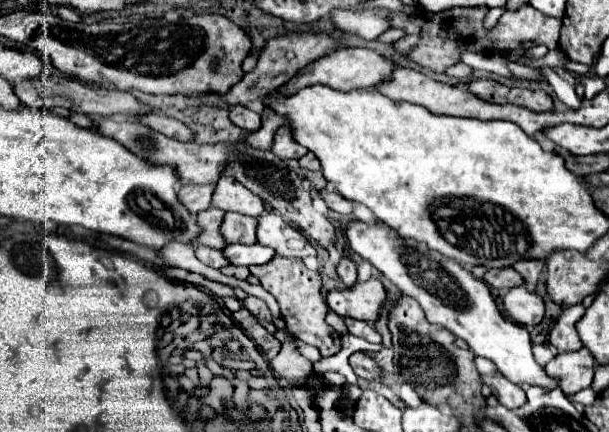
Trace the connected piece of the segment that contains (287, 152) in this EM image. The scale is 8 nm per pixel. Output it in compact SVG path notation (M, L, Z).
M283 125L277 129L273 153L277 153L281 159L291 159L291 157L299 159L307 153L307 149L303 145L297 145L297 141L293 141L293 129L289 125Z

